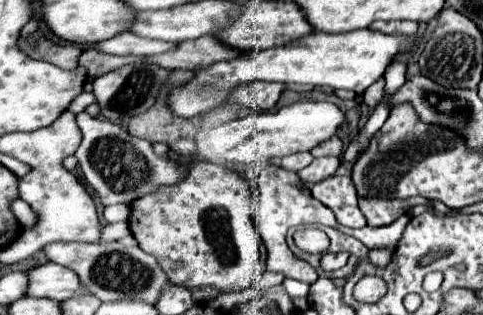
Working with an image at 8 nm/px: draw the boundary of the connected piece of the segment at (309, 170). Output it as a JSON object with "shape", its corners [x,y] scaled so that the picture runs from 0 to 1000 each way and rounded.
{"shape":[[[663,498],[663,505],[650,505],[638,530],[629,530],[625,543],[617,543],[617,568],[629,581],[629,587],[654,587],[658,575],[683,562],[696,549],[704,524],[704,505],[700,498]]]}

